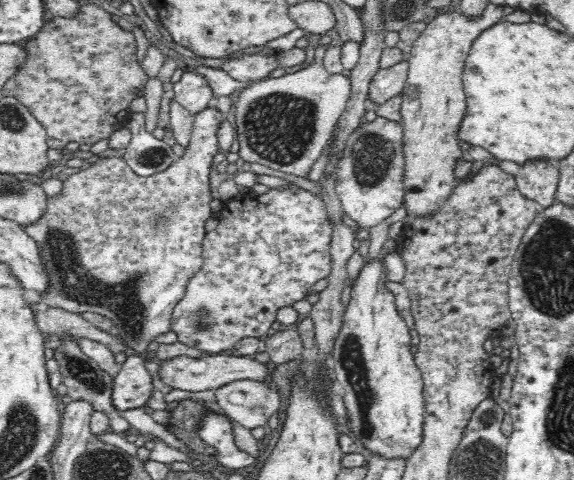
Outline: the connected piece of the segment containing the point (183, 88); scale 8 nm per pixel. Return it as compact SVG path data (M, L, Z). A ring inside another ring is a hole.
M184 72L180 81L173 83L174 96L192 115L213 105L212 88L202 74Z

